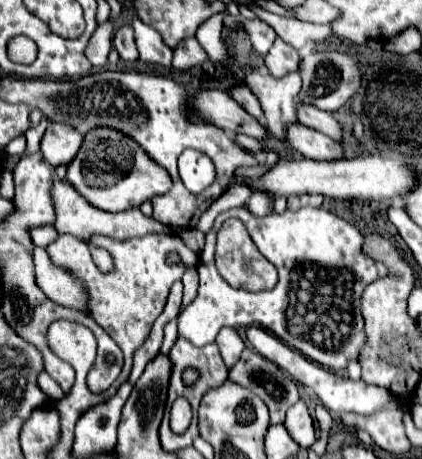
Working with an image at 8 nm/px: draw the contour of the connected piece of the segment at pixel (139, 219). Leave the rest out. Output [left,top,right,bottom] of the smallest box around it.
[53,181,167,241]

